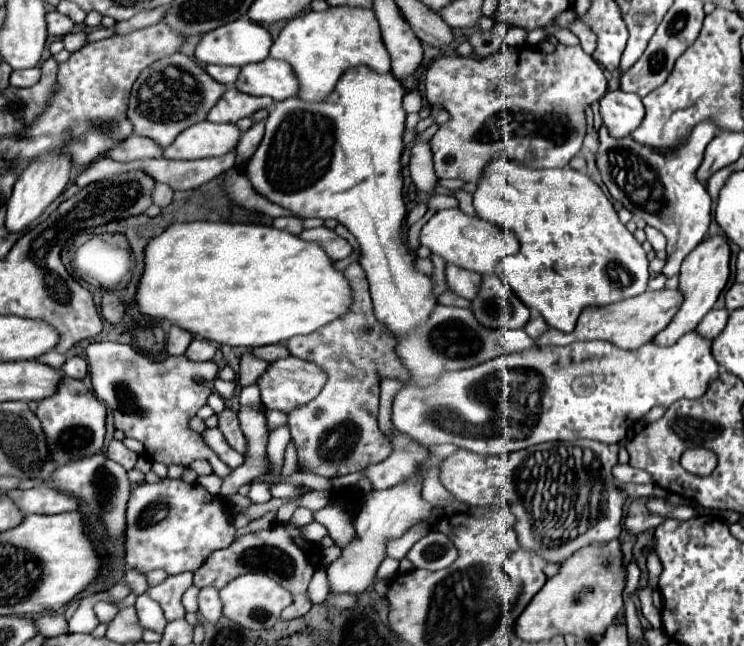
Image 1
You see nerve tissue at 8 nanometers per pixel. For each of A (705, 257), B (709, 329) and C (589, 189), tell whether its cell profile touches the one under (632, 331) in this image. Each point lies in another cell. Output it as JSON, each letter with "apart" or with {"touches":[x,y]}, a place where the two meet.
{"A":{"touches":[672,315]},"B":"apart","C":{"touches":[593,305]}}

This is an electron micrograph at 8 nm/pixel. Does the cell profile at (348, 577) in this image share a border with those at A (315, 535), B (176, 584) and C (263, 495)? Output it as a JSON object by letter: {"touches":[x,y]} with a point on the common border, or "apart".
{"A":"apart","B":"apart","C":"apart"}

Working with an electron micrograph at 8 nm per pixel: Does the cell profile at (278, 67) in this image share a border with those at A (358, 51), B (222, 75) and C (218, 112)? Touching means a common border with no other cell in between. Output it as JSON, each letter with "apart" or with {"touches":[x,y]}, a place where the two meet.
{"A":{"touches":[292,70]},"B":{"touches":[236,77]},"C":{"touches":[252,94]}}

